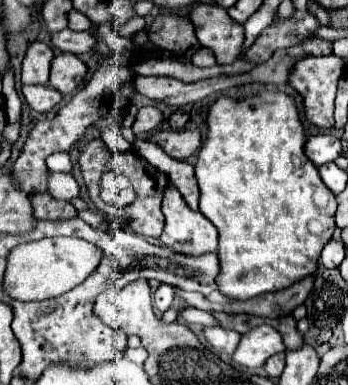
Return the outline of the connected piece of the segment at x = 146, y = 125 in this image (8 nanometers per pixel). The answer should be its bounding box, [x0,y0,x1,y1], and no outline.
[131,106,163,136]

